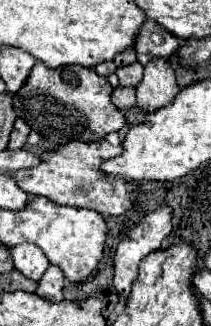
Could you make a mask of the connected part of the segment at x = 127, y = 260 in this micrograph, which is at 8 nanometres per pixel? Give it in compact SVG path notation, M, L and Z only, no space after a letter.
M161 205L147 213L127 235L119 241L113 267L115 267L115 289L125 301L131 285L137 279L137 269L143 257L159 251L163 239L171 233L171 207Z

